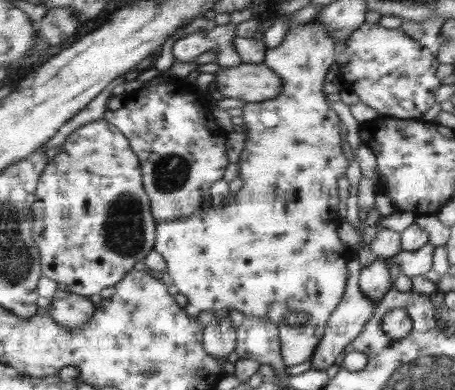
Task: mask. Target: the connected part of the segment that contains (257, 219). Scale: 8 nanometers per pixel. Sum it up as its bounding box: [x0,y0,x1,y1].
[156,21,347,366]

